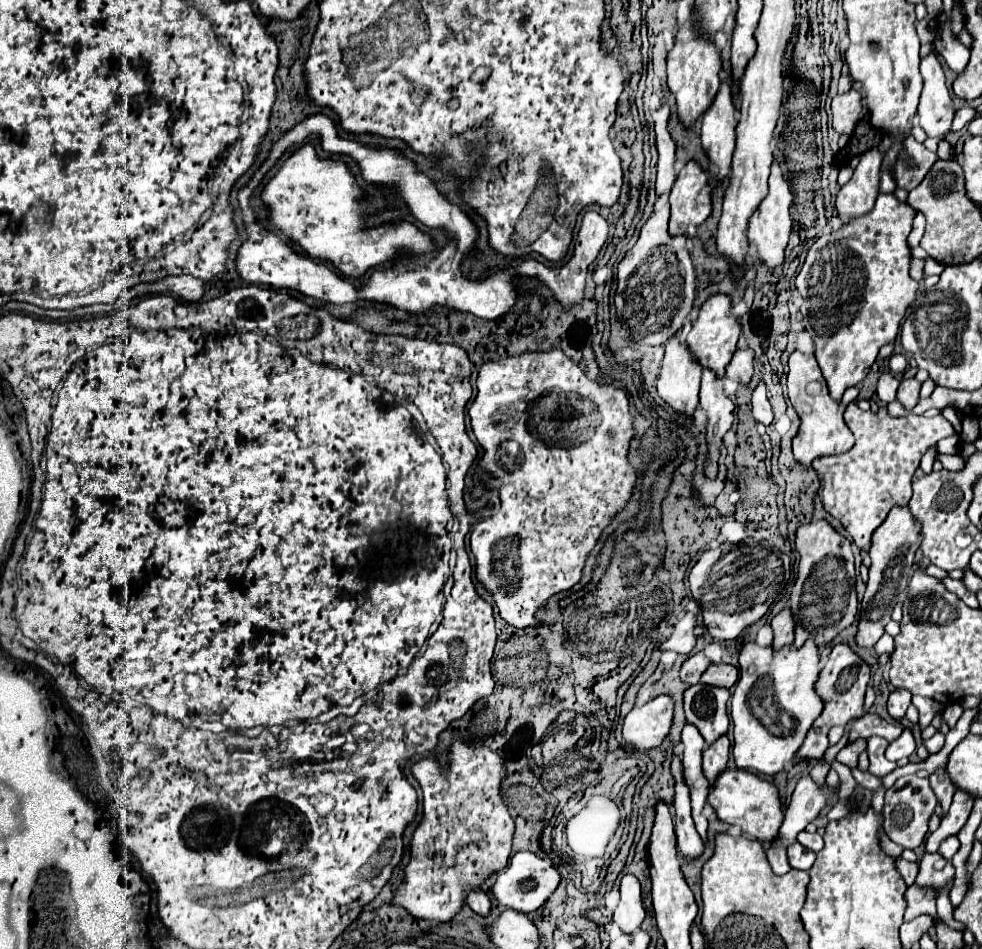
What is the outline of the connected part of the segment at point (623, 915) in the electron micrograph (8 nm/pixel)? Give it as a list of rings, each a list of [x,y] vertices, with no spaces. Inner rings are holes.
[[[625,874],[621,880],[621,902],[613,916],[615,924],[623,932],[633,932],[645,920],[645,908],[641,900],[641,886],[633,874]]]

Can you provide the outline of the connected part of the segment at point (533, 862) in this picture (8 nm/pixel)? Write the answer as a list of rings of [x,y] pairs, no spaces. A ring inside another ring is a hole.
[[[519,852],[509,860],[509,866],[499,872],[497,882],[493,886],[493,894],[499,900],[499,904],[529,914],[539,910],[549,900],[549,896],[557,890],[559,882],[561,882],[561,874],[551,860],[539,858],[533,852]]]

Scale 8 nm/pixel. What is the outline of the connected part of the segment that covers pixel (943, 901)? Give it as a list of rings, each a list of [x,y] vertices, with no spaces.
[[[953,880],[948,882],[946,886],[940,891],[939,898],[937,898],[937,910],[939,910],[939,914],[941,914],[941,920],[943,922],[951,922],[951,924],[955,924],[955,928],[957,930],[963,930],[965,926],[959,922],[955,922],[955,918],[953,918],[953,906],[951,906],[951,902],[949,902],[949,892],[953,886]]]

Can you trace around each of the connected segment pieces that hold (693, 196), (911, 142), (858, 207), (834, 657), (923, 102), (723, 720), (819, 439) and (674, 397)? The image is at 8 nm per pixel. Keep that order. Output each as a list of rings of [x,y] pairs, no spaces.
[[[691,160],[679,172],[669,202],[671,202],[671,220],[669,234],[685,234],[689,226],[699,226],[711,214],[711,176],[705,172],[699,162]]]
[[[907,136],[903,140],[901,154],[897,154],[895,164],[891,166],[897,188],[911,192],[915,186],[921,184],[921,180],[925,178],[925,174],[937,160],[939,160],[939,156],[935,152],[929,152],[913,136]]]
[[[871,148],[861,154],[861,162],[855,168],[853,178],[837,194],[837,210],[841,222],[849,222],[849,218],[859,218],[873,208],[879,196],[881,164],[883,152],[879,148]]]
[[[835,644],[829,660],[821,672],[821,678],[817,680],[817,694],[821,694],[823,702],[825,702],[825,710],[821,712],[821,716],[817,718],[817,722],[811,726],[801,750],[797,752],[797,756],[823,756],[829,740],[827,740],[827,732],[833,726],[845,726],[849,720],[861,718],[865,714],[863,710],[863,700],[865,700],[865,690],[869,684],[869,666],[865,660],[861,660],[847,644]]]
[[[929,52],[921,58],[921,76],[923,92],[919,100],[919,118],[921,128],[927,136],[943,136],[949,132],[953,122],[951,92],[945,84],[945,72],[935,52]]]
[[[695,684],[685,690],[685,716],[687,722],[697,726],[707,744],[713,744],[729,730],[727,700],[729,690],[709,688],[705,684]]]
[[[795,350],[789,356],[787,388],[789,388],[789,400],[801,418],[799,434],[793,438],[793,454],[797,456],[797,462],[801,462],[803,466],[811,466],[811,462],[815,458],[829,456],[829,454],[843,454],[845,450],[849,450],[853,446],[853,434],[847,428],[847,424],[843,422],[843,412],[845,412],[847,404],[857,400],[859,388],[853,386],[853,388],[845,390],[841,400],[833,400],[829,396],[827,384],[821,376],[821,370],[817,366],[815,356],[803,354],[799,350]]]
[[[677,334],[671,336],[661,362],[661,376],[657,382],[659,396],[677,412],[691,416],[699,402],[701,370],[687,342],[681,342]]]

